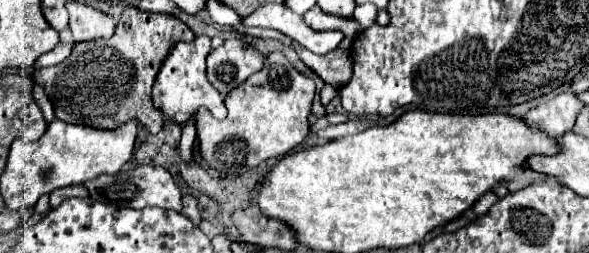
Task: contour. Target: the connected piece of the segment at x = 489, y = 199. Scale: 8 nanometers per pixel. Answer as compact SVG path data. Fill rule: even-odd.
M487 192L487 194L483 194L483 198L475 204L475 208L473 208L473 212L475 212L475 216L481 216L481 214L485 214L495 202L499 200L499 196L495 194L495 192Z

